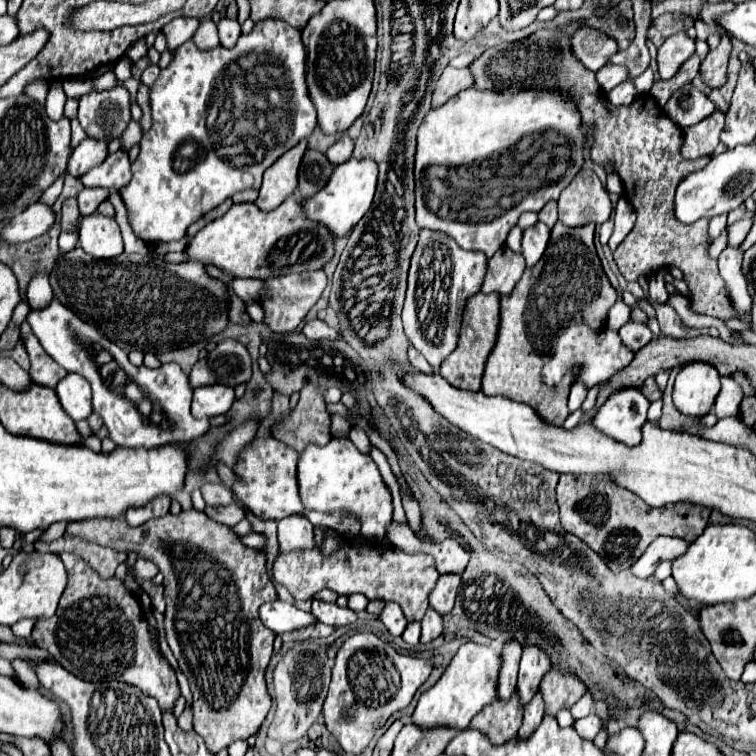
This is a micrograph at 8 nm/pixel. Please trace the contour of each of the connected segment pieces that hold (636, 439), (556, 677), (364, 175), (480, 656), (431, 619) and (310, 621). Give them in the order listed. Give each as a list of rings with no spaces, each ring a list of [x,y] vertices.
[[[636,387],[614,389],[612,395],[596,409],[592,425],[604,435],[626,445],[640,443],[640,425],[646,421],[650,401]]]
[[[550,669],[540,683],[540,691],[546,701],[546,709],[552,709],[552,715],[556,715],[562,707],[572,707],[584,695],[586,685],[568,669]]]
[[[352,157],[346,163],[334,167],[334,173],[328,179],[326,187],[322,187],[318,193],[302,201],[302,213],[308,219],[324,225],[332,233],[332,237],[344,237],[370,209],[374,191],[376,191],[376,163],[372,159],[358,161]]]
[[[472,641],[460,645],[458,653],[450,661],[438,683],[420,695],[418,705],[412,713],[412,723],[426,731],[438,727],[450,727],[458,731],[466,729],[472,717],[484,705],[494,701],[498,669],[500,669],[500,651],[494,651],[492,647],[484,647]]]
[[[430,607],[424,613],[424,617],[422,617],[422,637],[420,637],[420,643],[428,643],[428,641],[436,639],[438,635],[442,635],[442,627],[444,627],[442,615]]]
[[[284,601],[264,603],[260,607],[260,619],[264,621],[264,625],[268,625],[268,629],[272,629],[278,635],[316,625],[316,617],[312,613],[300,611],[294,605],[284,603]]]

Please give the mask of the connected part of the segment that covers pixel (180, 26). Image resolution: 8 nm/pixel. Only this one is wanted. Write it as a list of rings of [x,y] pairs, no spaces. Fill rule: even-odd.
[[[179,17],[175,18],[168,25],[164,25],[164,33],[166,33],[166,39],[168,39],[168,49],[176,49],[182,45],[182,43],[188,41],[194,31],[198,29],[200,21],[194,19],[194,17]]]

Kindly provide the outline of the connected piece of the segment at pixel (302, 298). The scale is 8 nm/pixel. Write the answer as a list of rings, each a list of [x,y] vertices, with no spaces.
[[[316,269],[316,271],[280,275],[268,279],[266,287],[272,293],[270,299],[262,301],[262,307],[266,311],[266,323],[272,327],[272,331],[292,331],[298,327],[298,323],[306,317],[306,313],[314,307],[314,303],[320,299],[322,291],[326,289],[326,273],[324,269]]]

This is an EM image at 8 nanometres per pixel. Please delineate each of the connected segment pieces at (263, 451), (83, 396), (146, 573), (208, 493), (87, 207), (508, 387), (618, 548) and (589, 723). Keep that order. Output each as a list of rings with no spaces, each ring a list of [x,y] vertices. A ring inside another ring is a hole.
[[[254,439],[242,453],[240,461],[234,467],[234,471],[242,477],[242,483],[236,483],[232,487],[236,501],[240,501],[244,507],[248,507],[254,515],[262,519],[284,519],[294,513],[304,513],[312,525],[316,527],[330,527],[336,529],[342,535],[356,535],[356,521],[352,517],[328,517],[326,513],[308,513],[300,505],[298,497],[298,481],[296,481],[296,463],[298,463],[298,453],[294,449],[288,449],[278,439]]]
[[[68,373],[62,377],[56,385],[58,399],[64,407],[64,411],[74,419],[86,419],[92,413],[92,403],[90,403],[90,383],[78,375],[78,373]]]
[[[138,557],[134,569],[136,569],[136,575],[138,575],[140,579],[152,579],[152,577],[158,573],[158,569],[154,567],[154,563],[152,563],[152,561],[146,561],[146,559],[142,559],[142,557]]]
[[[206,483],[200,487],[202,497],[208,505],[228,505],[234,501],[234,495],[230,493],[228,487],[224,485],[214,485],[214,483]]]
[[[84,187],[78,195],[78,207],[80,215],[92,215],[98,206],[108,199],[109,189],[102,187]]]
[[[556,223],[550,233],[548,247],[542,255],[542,259],[534,265],[528,267],[522,275],[522,279],[516,283],[512,293],[500,297],[500,329],[496,337],[496,345],[486,361],[484,377],[482,377],[482,391],[486,395],[500,395],[512,401],[520,401],[526,405],[532,405],[534,409],[540,409],[544,417],[552,417],[552,421],[566,421],[570,415],[568,411],[568,393],[574,381],[578,379],[580,365],[574,365],[568,369],[564,379],[548,387],[542,381],[542,367],[552,359],[554,347],[556,347],[556,337],[564,333],[564,329],[574,321],[574,323],[586,323],[594,333],[600,333],[606,327],[606,315],[610,307],[618,301],[618,291],[610,285],[602,263],[598,259],[596,247],[594,247],[594,225],[582,225],[582,227],[566,227],[564,223]]]
[[[560,475],[556,497],[560,505],[560,523],[564,531],[582,539],[606,561],[606,565],[612,571],[630,569],[658,535],[672,535],[682,537],[686,541],[694,541],[704,531],[710,517],[708,507],[694,503],[650,507],[644,499],[616,485],[610,477]]]
[[[588,715],[588,717],[582,717],[574,723],[574,729],[584,737],[584,739],[594,739],[598,733],[600,733],[600,727],[602,727],[602,719],[598,715]]]

